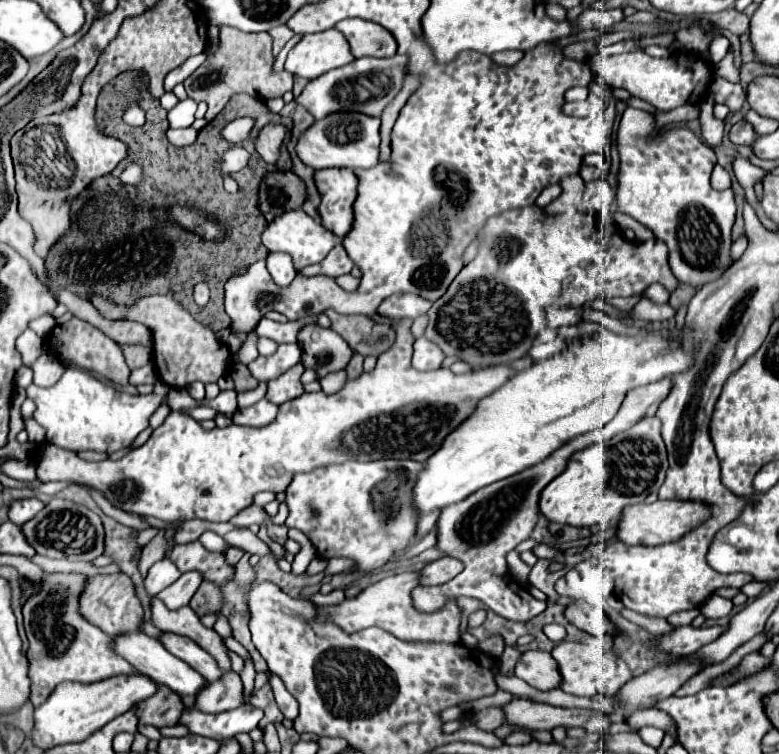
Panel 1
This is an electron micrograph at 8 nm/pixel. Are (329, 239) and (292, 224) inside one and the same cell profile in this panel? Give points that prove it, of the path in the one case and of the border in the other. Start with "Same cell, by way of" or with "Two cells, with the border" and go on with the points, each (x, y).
Same cell, by way of (317, 230)

